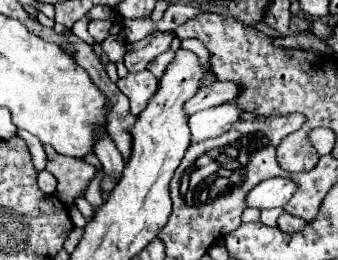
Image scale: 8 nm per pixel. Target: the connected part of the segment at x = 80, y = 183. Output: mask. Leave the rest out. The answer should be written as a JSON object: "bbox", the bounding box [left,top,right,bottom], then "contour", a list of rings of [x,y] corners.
{"bbox":[44,146,96,204],"contour":[[[44,146],[48,164],[46,170],[52,172],[58,180],[58,198],[64,204],[72,204],[78,196],[84,196],[90,180],[96,174],[96,168],[92,164],[86,164],[80,158],[56,154],[52,146]]]}

